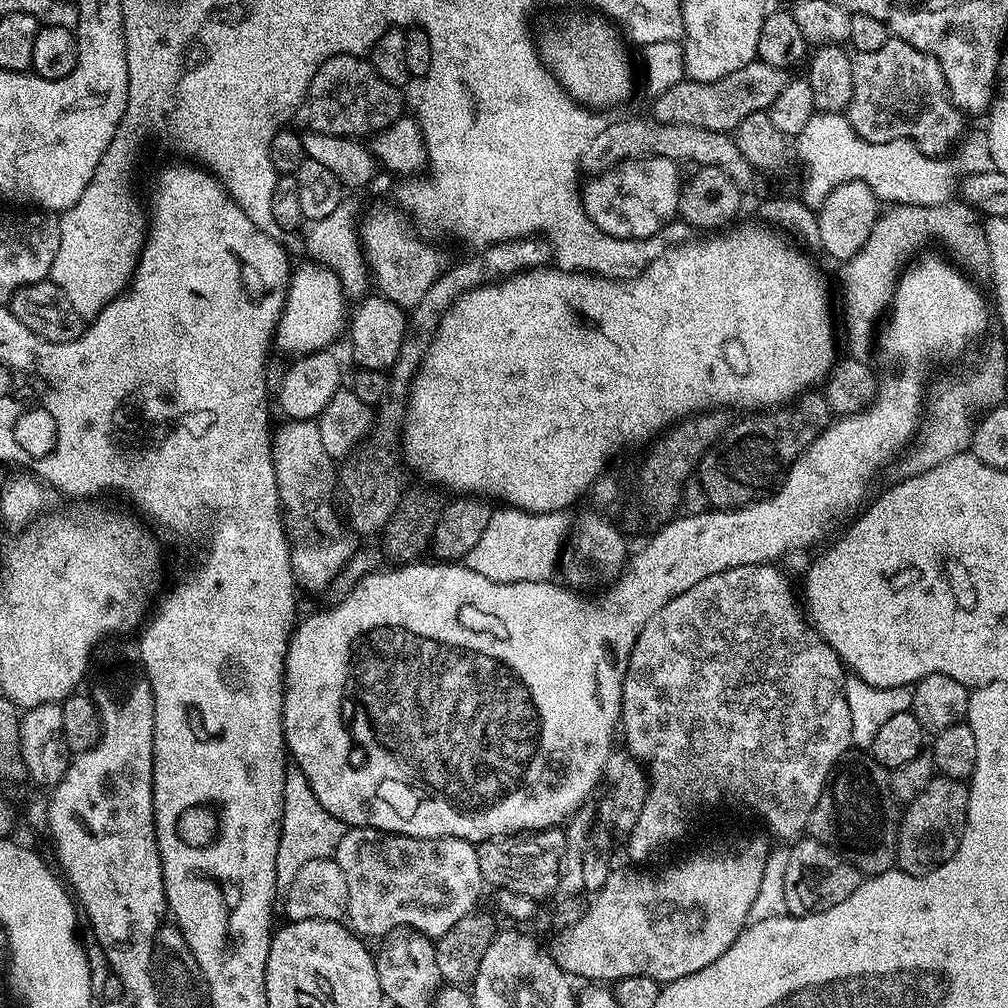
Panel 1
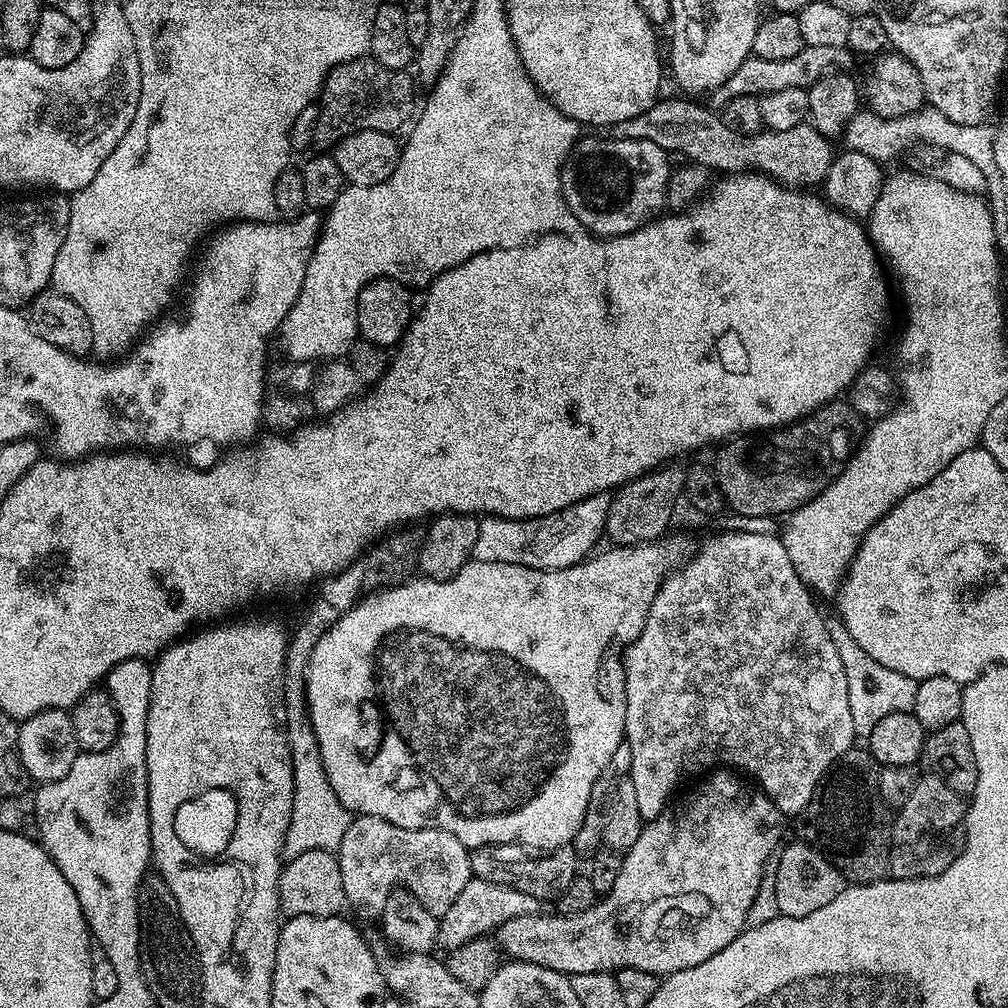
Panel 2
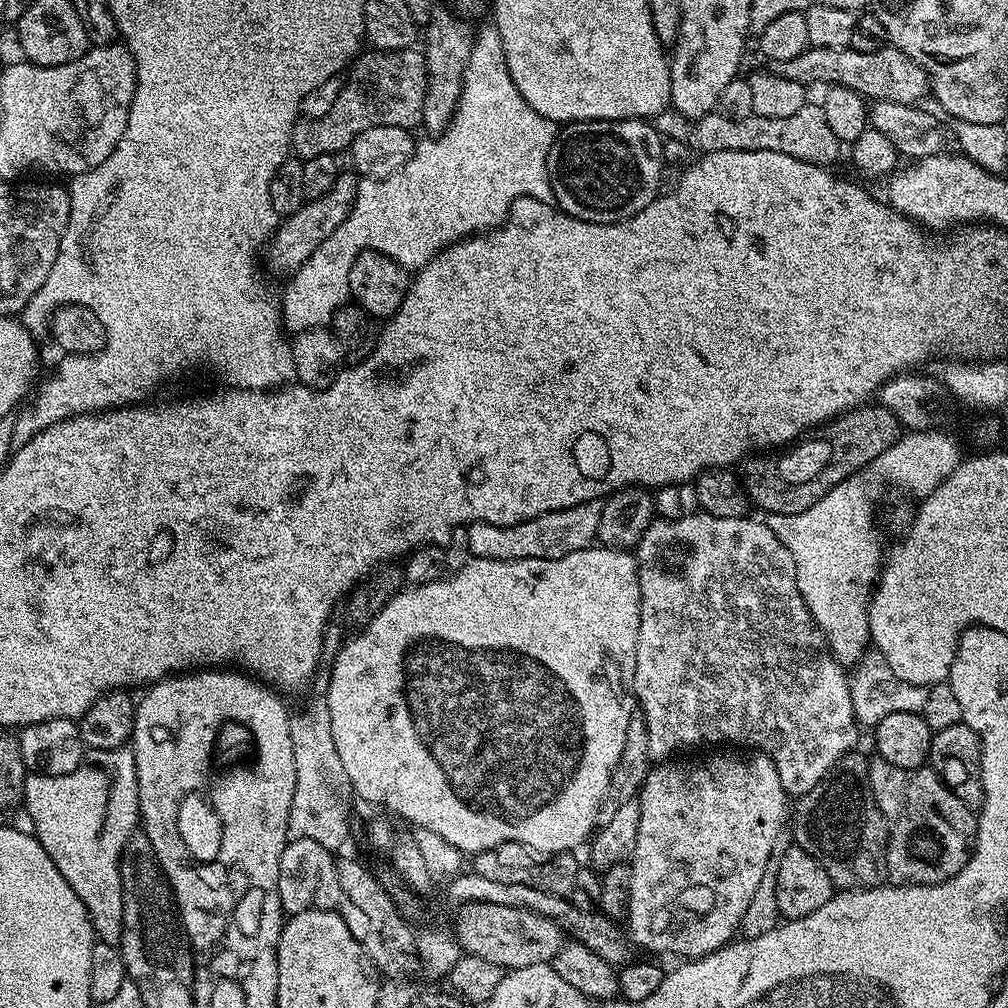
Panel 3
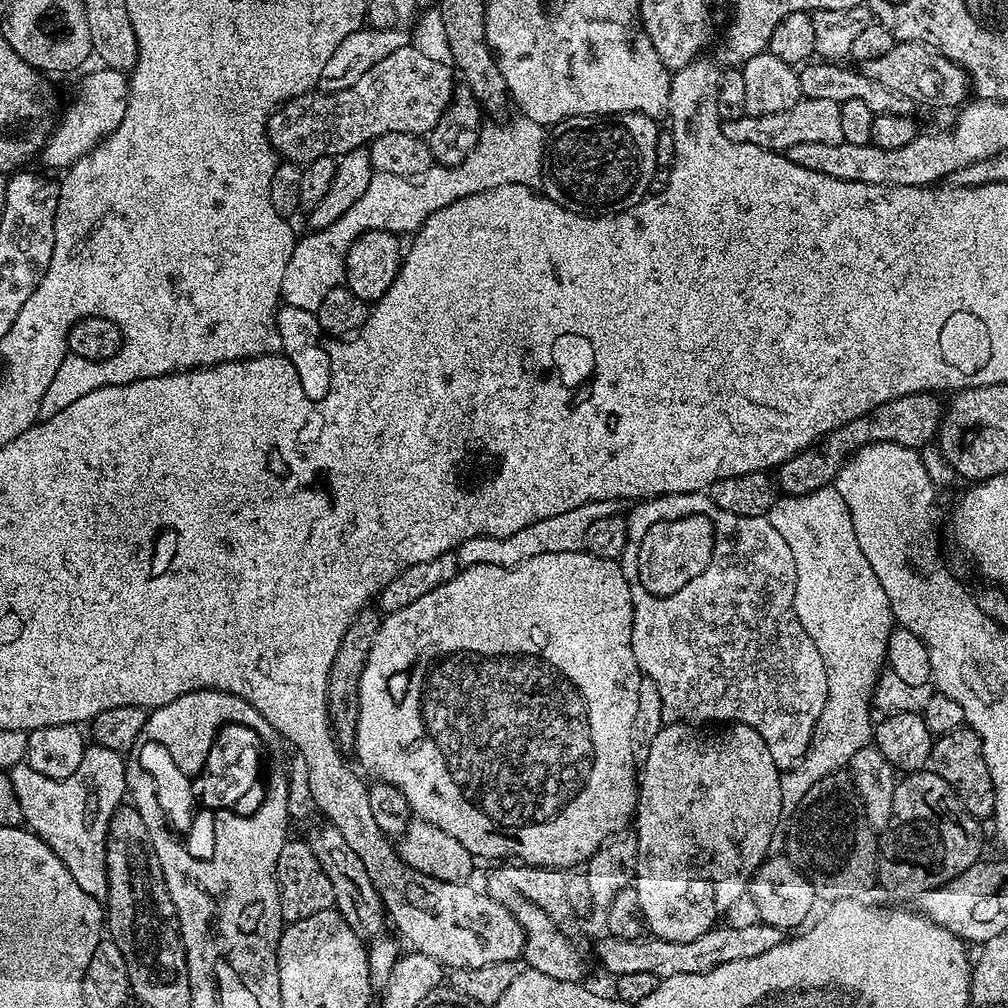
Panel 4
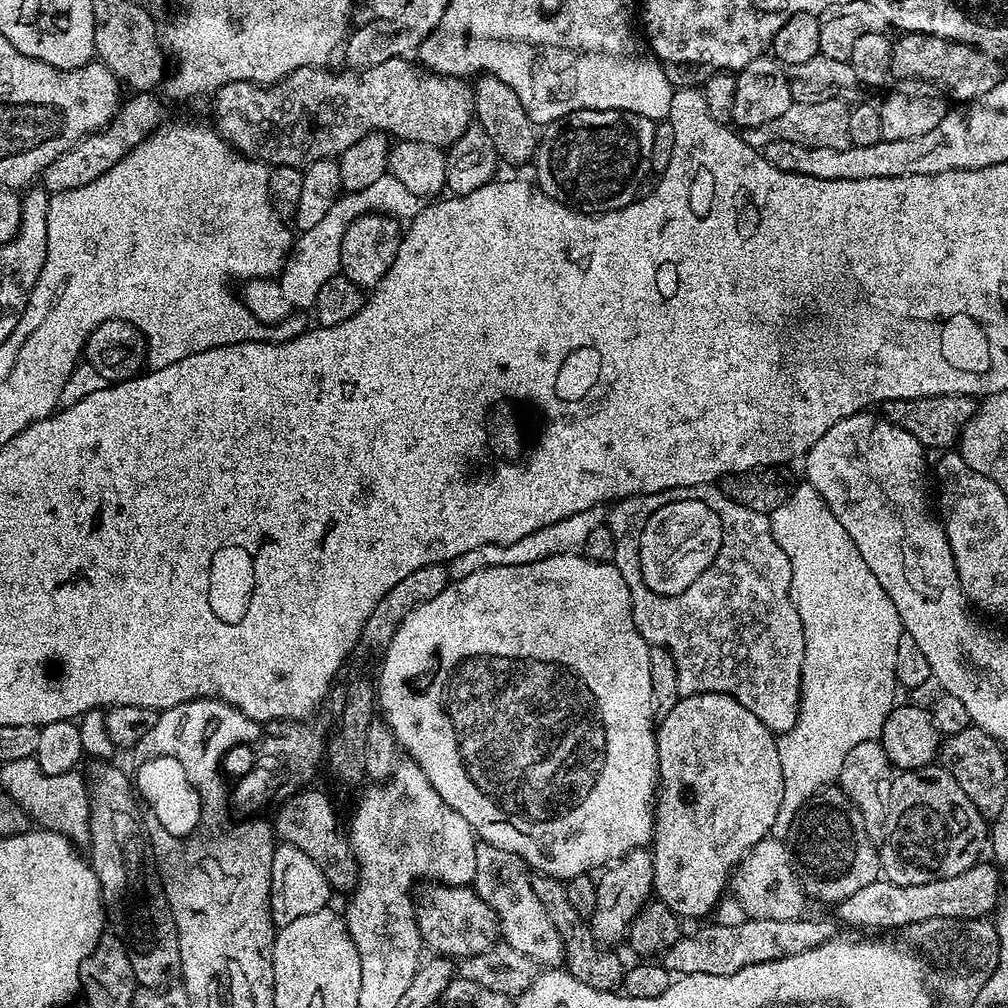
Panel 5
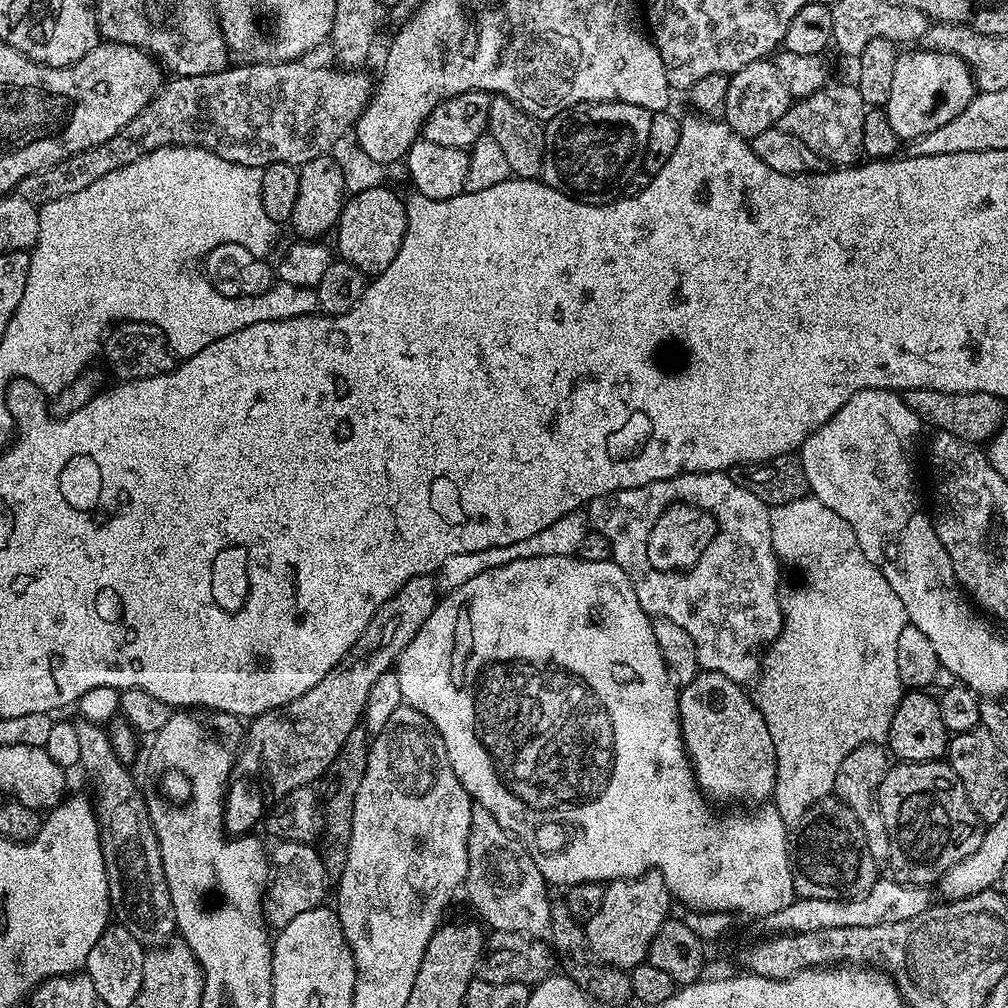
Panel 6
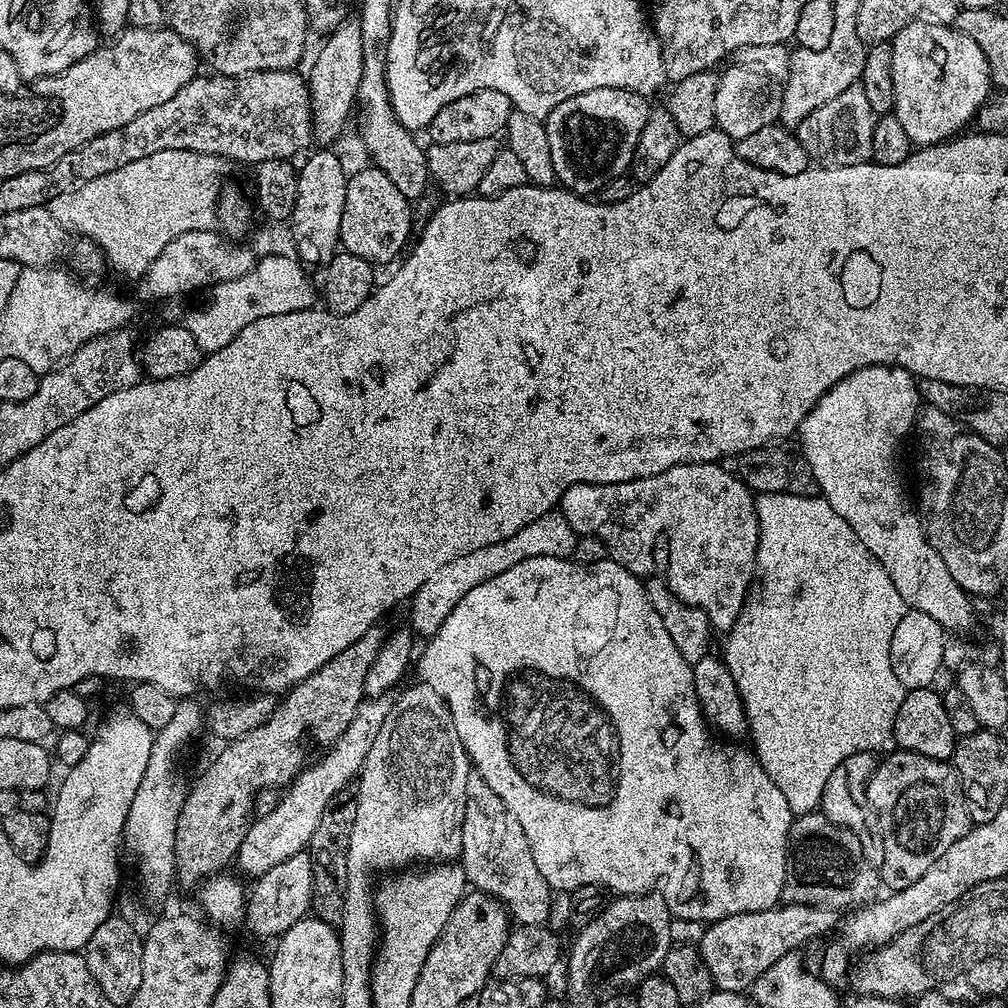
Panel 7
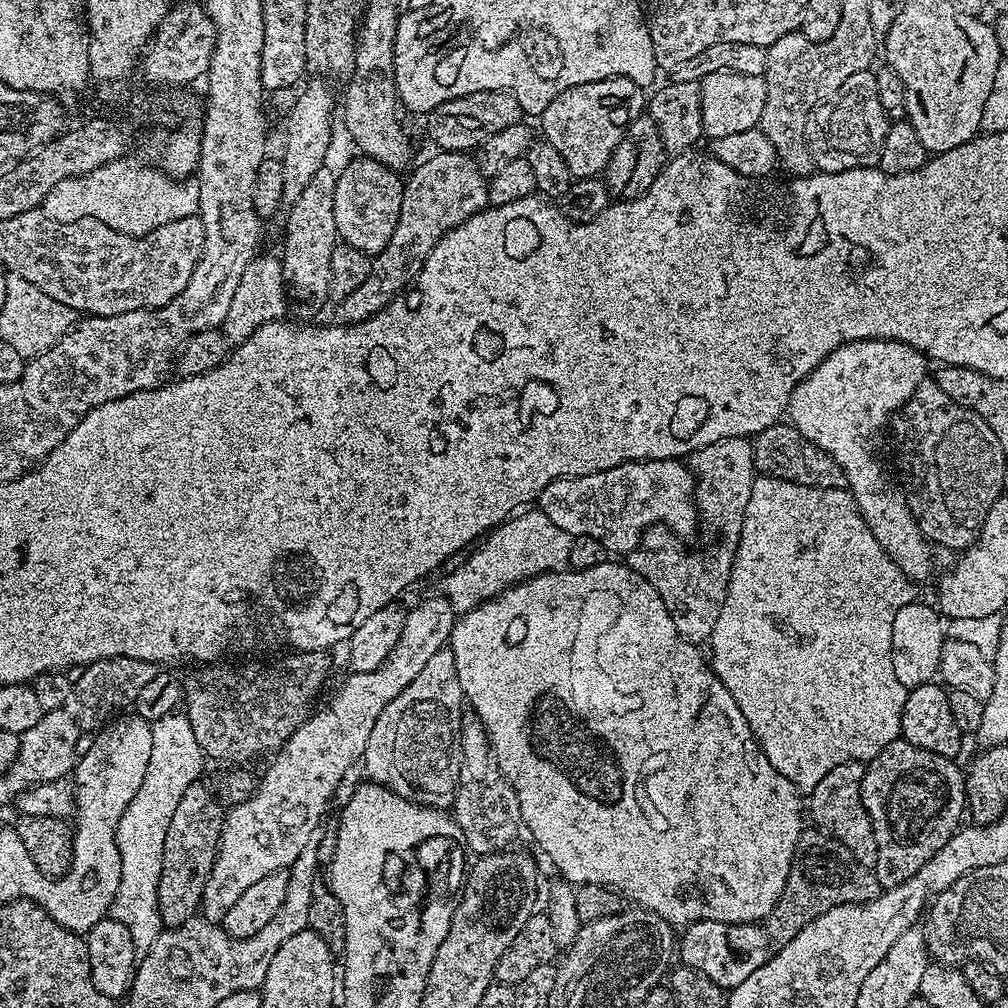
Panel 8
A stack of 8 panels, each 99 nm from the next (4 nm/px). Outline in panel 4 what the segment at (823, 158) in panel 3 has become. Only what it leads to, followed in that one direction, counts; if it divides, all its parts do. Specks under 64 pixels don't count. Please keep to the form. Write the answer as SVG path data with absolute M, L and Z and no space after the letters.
M801 98L797 104L790 106L790 110L782 110L778 114L745 114L742 118L725 120L722 123L722 134L730 138L730 142L762 146L781 154L787 153L790 146L800 142L824 142L826 146L844 143L840 105L830 98Z

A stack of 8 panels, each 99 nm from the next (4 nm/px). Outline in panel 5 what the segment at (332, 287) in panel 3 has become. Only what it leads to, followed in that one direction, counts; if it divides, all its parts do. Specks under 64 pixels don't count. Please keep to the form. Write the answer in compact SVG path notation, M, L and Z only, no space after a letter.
M341 193L325 217L309 230L300 232L297 242L295 239L279 277L282 294L295 309L311 309L322 286L330 278L339 275L342 237L354 220L352 212L348 212L348 198L345 193Z

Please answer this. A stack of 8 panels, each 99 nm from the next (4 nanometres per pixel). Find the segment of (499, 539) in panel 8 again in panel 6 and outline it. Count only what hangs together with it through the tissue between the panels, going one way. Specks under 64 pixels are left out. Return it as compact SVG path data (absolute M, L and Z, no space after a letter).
M580 510L571 512L562 518L558 518L558 522L546 526L546 530L532 535L531 538L526 538L526 542L514 542L510 546L487 548L486 550L478 550L470 554L453 554L452 557L446 558L446 562L442 562L439 572L435 573L436 583L441 589L451 590L462 586L466 582L470 582L470 578L474 578L474 574L482 574L491 568L497 568L498 566L509 564L522 558L574 556L579 544L582 543L582 538L586 538L589 530L590 525L587 515Z

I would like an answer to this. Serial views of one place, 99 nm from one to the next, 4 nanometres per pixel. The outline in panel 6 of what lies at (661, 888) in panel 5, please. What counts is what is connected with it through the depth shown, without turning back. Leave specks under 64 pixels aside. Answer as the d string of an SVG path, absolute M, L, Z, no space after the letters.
M697 671L693 680L683 685L679 689L678 695L678 714L680 715L680 729L682 730L682 738L684 739L684 748L688 752L688 758L692 765L692 772L696 776L696 785L701 792L705 793L707 799L712 802L716 800L756 800L752 802L764 802L769 799L776 785L776 751L774 750L774 738L770 738L770 730L766 726L766 718L762 718L762 714L758 710L755 699L751 695L744 693L745 689L739 684L735 684L730 678L726 678L726 674L718 674L717 672Z

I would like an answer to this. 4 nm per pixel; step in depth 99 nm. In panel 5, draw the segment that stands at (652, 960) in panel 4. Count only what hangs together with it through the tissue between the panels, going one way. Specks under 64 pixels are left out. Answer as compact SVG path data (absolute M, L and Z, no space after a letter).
M747 918L741 925L724 926L708 922L705 928L697 932L690 931L680 940L667 945L662 952L662 963L669 972L680 976L690 974L734 974L746 966L754 966L762 962L774 962L778 958L790 958L794 954L802 954L802 950L814 950L814 946L822 946L833 939L834 932L828 929L824 920L787 920L778 922L778 918Z

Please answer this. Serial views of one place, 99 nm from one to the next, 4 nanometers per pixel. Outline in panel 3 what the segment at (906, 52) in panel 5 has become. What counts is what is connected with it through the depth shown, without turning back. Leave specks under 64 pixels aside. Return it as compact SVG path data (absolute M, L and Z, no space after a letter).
M810 46L802 54L782 62L778 66L778 72L779 75L790 78L790 82L798 82L805 86L841 84L872 102L885 100L915 105L930 92L928 74L922 70L922 66L918 66L906 54L891 46L881 46L877 52L863 52L850 46L846 48Z

